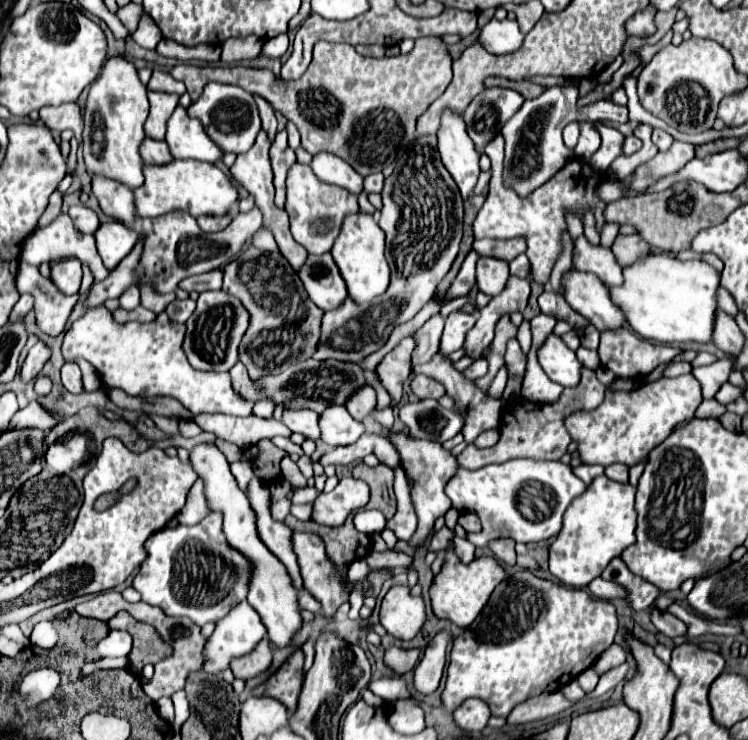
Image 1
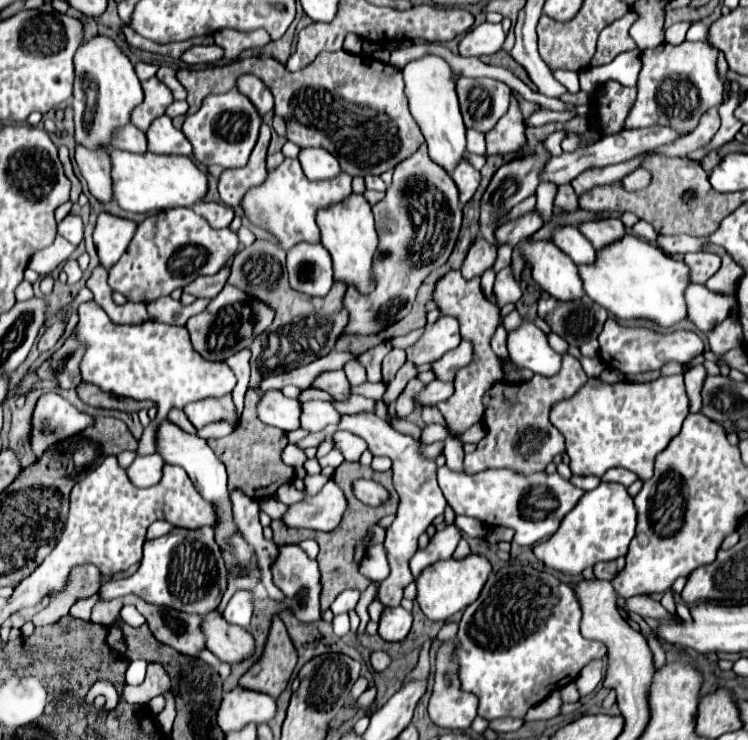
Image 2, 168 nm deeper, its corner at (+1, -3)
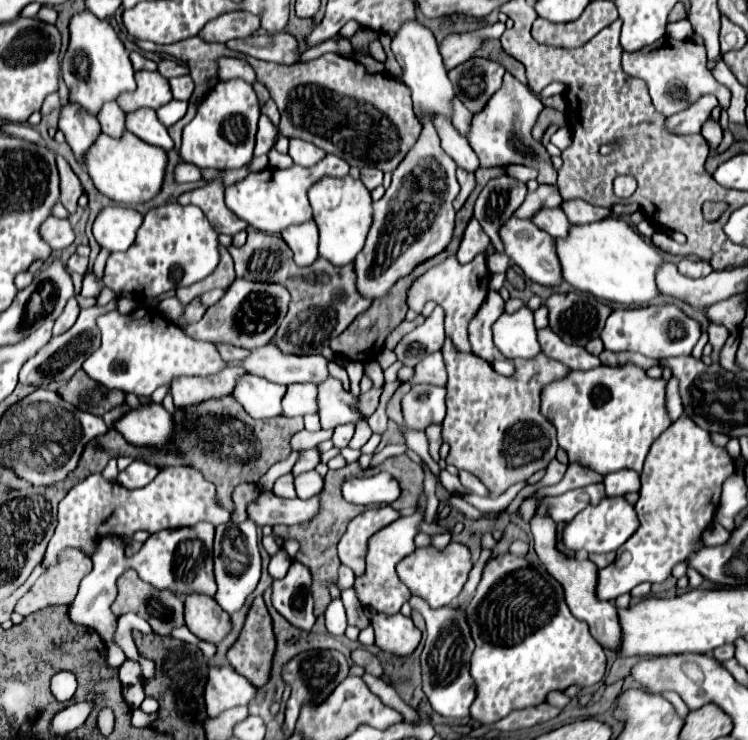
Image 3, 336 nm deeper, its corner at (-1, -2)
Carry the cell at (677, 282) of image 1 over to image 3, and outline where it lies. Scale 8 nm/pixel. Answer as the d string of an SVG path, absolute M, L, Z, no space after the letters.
M610 216L596 224L572 226L568 240L556 240L560 266L564 266L564 280L576 290L590 292L620 306L646 306L660 296L656 272L666 262L662 252L644 240L628 222Z

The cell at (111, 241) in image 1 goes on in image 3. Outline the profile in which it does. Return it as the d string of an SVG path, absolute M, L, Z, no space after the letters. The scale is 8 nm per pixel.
M106 206L100 210L94 222L96 242L110 252L124 252L136 238L136 230L142 224L142 214L132 208Z

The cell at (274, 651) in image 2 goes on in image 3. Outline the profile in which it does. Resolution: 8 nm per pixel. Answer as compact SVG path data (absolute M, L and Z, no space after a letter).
M258 596L252 602L252 608L248 612L248 618L246 618L244 630L240 634L240 640L228 650L228 662L238 674L248 678L256 688L262 688L272 678L274 654L276 654L276 636L274 636L274 628L272 628L272 618L268 614L264 598Z

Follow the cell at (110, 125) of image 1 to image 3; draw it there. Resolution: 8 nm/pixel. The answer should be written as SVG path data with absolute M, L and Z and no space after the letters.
M88 10L70 20L70 46L62 58L62 78L70 90L72 104L78 104L92 116L98 116L106 102L116 100L122 92L134 92L134 68L128 52L108 20L92 16Z

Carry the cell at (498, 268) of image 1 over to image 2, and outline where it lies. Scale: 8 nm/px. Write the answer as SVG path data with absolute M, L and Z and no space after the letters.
M478 235L472 247L468 249L468 255L460 267L460 273L462 277L472 279L476 275L482 275L488 267L492 267L494 261L496 261L496 247Z

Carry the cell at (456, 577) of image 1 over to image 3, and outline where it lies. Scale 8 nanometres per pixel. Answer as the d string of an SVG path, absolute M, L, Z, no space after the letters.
M450 542L442 552L434 548L418 548L410 556L406 556L396 570L400 580L410 588L412 594L424 598L430 604L430 608L442 608L450 606L452 600L458 598L460 590L464 588L472 570L472 554L464 544L458 542Z

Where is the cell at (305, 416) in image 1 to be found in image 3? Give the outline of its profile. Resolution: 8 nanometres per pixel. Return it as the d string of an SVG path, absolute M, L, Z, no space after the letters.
M244 376L236 386L234 398L256 420L270 420L282 416L282 400L286 386L264 380L262 376Z

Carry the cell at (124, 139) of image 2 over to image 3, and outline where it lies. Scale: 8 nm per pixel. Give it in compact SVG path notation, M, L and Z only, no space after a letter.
M116 102L106 104L104 112L100 112L98 120L102 126L102 132L112 136L112 138L120 138L126 132L126 112L122 112L122 108L118 108Z

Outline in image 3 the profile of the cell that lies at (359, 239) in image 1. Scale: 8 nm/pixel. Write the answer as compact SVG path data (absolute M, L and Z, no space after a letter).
M350 176L344 180L320 180L308 190L310 206L314 210L314 222L320 230L320 256L332 262L334 266L352 264L354 258L362 252L368 230L372 226L372 198L368 188Z

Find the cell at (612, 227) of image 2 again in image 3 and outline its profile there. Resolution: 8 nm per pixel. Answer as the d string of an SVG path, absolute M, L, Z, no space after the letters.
M572 200L572 202L562 202L562 210L568 216L570 224L592 224L596 220L608 218L612 212L610 208L598 208L582 200Z

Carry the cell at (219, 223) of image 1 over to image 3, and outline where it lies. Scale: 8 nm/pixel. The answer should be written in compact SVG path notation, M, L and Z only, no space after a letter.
M208 182L204 188L198 188L198 190L182 194L178 198L178 202L184 204L184 206L186 204L194 204L194 206L202 208L202 212L206 214L210 224L220 234L234 236L234 234L238 234L240 230L244 230L248 226L232 210L228 210L228 206L224 204L224 190L220 188L220 184Z

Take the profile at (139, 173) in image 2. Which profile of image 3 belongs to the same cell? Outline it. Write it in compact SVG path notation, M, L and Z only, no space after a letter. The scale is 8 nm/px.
M124 132L120 140L100 134L96 144L86 156L86 170L94 180L94 186L114 202L120 204L142 204L156 198L164 184L164 170L168 164L168 154L164 148L150 146L130 132Z

